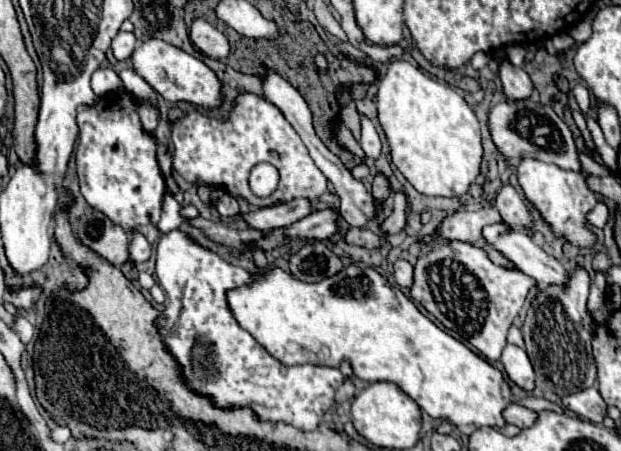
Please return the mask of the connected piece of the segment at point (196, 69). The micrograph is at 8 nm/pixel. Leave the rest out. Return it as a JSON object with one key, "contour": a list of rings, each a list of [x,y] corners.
{"contour":[[[149,39],[143,45],[139,45],[131,55],[133,69],[169,103],[187,101],[197,107],[217,107],[221,103],[219,99],[219,79],[217,75],[199,59],[193,55],[161,41],[161,39]]]}

